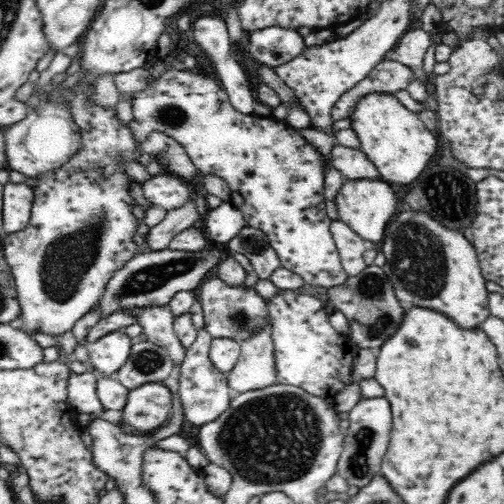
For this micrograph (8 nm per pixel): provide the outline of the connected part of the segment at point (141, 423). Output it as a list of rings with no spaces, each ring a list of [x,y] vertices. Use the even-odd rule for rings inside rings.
[[[148,383],[129,390],[122,416],[136,432],[150,434],[166,422],[172,412],[172,396],[163,383]]]

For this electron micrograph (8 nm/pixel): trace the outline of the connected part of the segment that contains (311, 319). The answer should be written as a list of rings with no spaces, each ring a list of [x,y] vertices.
[[[281,289],[281,293],[267,301],[273,331],[274,384],[292,385],[333,402],[338,393],[353,383],[354,358],[357,353],[350,335],[342,334],[330,326],[331,304],[321,302],[308,294]]]

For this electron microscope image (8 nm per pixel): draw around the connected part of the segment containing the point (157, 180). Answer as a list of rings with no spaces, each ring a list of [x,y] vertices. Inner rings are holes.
[[[162,173],[153,176],[142,184],[144,198],[152,205],[174,210],[190,200],[190,188],[174,175]]]

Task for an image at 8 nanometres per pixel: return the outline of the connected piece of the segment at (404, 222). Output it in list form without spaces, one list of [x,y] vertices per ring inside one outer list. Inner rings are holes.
[[[421,210],[398,212],[392,216],[386,226],[381,252],[385,256],[383,271],[390,278],[390,284],[394,287],[394,294],[398,300],[408,302],[410,306],[422,306],[443,312],[462,328],[480,327],[480,324],[491,314],[486,280],[481,273],[478,253],[467,232],[458,232],[449,226],[446,228],[434,222],[434,218],[430,218],[427,212]]]

